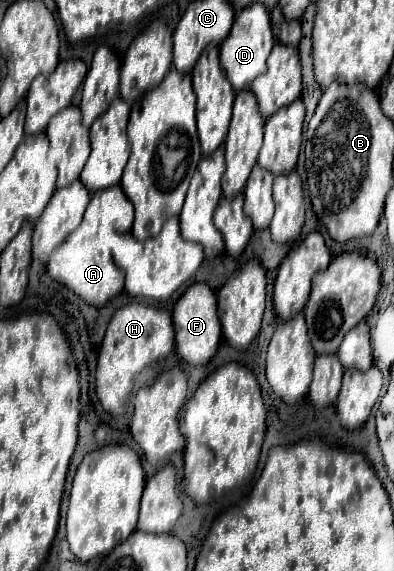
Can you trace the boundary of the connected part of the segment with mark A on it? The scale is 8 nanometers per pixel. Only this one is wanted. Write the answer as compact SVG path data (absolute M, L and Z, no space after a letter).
M118 184L112 188L104 188L104 192L92 194L80 226L72 232L72 236L64 240L64 244L60 244L52 252L48 260L48 274L54 280L66 284L78 296L82 296L88 304L96 308L104 306L112 296L116 296L124 288L124 272L120 272L120 268L112 260L110 242L116 234L130 232L132 220L132 202L124 196Z

